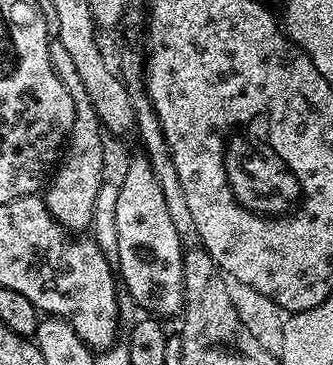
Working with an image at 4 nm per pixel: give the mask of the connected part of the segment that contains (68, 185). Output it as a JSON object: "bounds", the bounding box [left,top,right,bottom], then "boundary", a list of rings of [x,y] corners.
{"bounds":[43,37,105,233],"boundary":[[[56,37],[50,40],[48,55],[51,57],[52,68],[55,69],[56,75],[71,94],[76,116],[69,130],[67,146],[60,156],[59,166],[52,178],[48,180],[43,191],[43,198],[47,209],[55,217],[55,221],[62,223],[66,231],[85,233],[88,232],[85,230],[88,229],[89,222],[93,219],[97,198],[101,195],[101,182],[105,179],[105,143],[101,140],[101,135],[103,136],[101,118],[97,116],[91,105],[91,97],[84,88],[84,82],[76,70],[72,56],[69,56],[68,50]]]}

